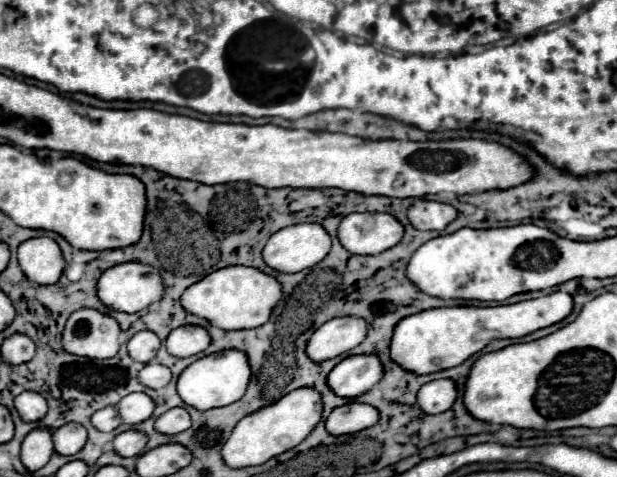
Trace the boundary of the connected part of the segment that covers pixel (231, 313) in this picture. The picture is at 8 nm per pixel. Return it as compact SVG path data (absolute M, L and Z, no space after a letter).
M227 266L191 284L181 294L181 306L189 314L205 318L221 330L249 330L269 320L273 306L279 302L279 298L281 286L275 278L247 266Z

